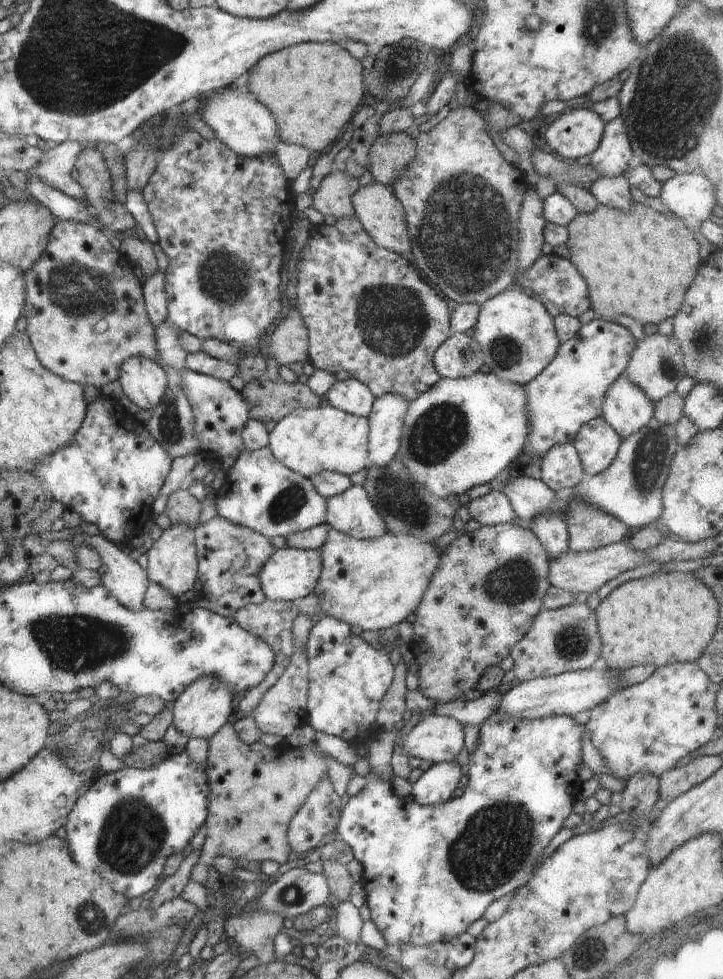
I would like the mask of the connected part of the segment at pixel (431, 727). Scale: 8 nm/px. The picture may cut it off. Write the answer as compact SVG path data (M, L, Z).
M432 712L424 720L418 722L409 732L399 736L400 746L409 757L430 760L433 764L454 760L465 745L463 725L455 718Z

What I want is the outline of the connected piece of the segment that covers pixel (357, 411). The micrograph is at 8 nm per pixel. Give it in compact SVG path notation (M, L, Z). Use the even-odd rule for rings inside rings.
M352 377L336 381L325 396L330 406L359 417L370 414L375 399L365 384Z

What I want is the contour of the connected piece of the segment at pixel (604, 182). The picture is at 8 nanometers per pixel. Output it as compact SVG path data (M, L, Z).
M624 174L596 178L588 188L598 203L625 211L634 202Z

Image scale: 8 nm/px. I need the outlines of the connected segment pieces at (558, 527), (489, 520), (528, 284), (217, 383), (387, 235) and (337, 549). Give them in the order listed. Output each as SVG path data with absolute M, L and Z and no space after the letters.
M554 511L544 513L532 519L527 527L538 537L552 559L568 550L569 536L564 515Z
M491 491L482 497L470 499L464 503L470 516L476 522L488 526L518 522L508 497L500 491Z
M552 253L540 255L524 272L521 272L517 284L520 290L534 291L534 298L539 300L550 313L550 316L568 315L579 317L591 308L589 290L584 277L576 267L563 257Z
M190 370L184 371L182 378L182 390L193 412L199 448L208 453L214 452L220 459L226 456L239 456L244 450L242 429L250 420L247 400L241 392L237 392L230 385L229 381L221 381L213 376Z
M373 180L370 184L360 187L351 196L351 199L355 210L355 217L361 222L368 236L378 246L384 247L399 255L411 251L412 243L407 231L405 210L402 203L396 198L391 187Z
M332 527L328 529L326 540L321 547L322 564L318 583L323 593L320 595L320 613L343 620L350 626L359 626L363 631L380 628L386 630L406 620L421 603L442 556L434 542L422 540L410 533L385 532L373 539L358 540Z

